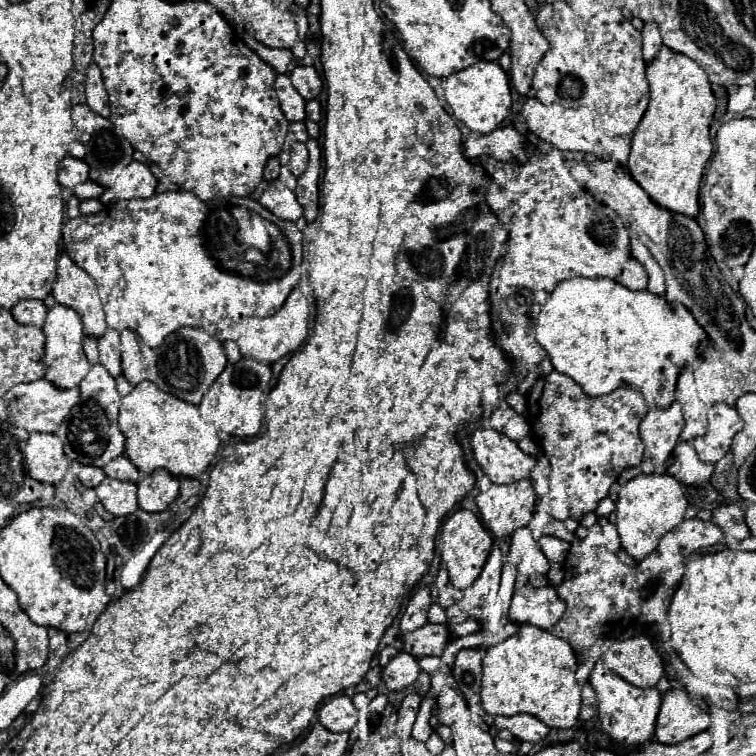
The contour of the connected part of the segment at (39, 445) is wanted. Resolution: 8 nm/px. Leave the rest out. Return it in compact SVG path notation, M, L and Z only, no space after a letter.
M31 434L25 444L25 458L29 466L29 476L41 484L57 486L69 472L69 458L63 454L61 442L57 440L55 434Z

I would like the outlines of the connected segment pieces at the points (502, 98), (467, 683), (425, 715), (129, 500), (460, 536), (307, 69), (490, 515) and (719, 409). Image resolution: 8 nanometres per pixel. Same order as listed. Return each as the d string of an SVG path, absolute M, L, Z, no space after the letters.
M479 60L469 68L451 72L445 78L443 88L445 88L445 100L451 106L455 118L477 134L487 134L498 128L512 109L511 88L507 84L507 74L501 70L497 62Z
M461 650L449 670L449 678L463 696L471 696L481 688L481 658L479 650Z
M423 696L423 700L421 700L421 708L419 708L419 712L417 712L415 726L413 726L413 732L411 732L411 738L417 740L417 742L425 742L427 736L433 732L431 726L429 726L433 702L435 702L435 700L433 700L431 696Z
M107 478L103 484L95 488L95 494L103 508L115 516L131 516L139 510L135 484Z
M467 508L457 510L445 522L445 526L441 530L441 558L443 558L443 562L445 562L445 566L449 570L451 584L455 588L465 590L481 574L481 568L483 568L485 558L491 552L491 548L493 548L493 538L489 534L489 530L483 528L479 518Z
M299 66L289 74L289 80L293 84L293 88L305 98L311 100L319 88L321 88L321 78L317 76L317 72L311 66Z
M527 478L505 484L491 484L477 494L477 506L495 536L509 536L515 528L527 526L533 518L535 492Z
M715 402L707 408L707 434L695 436L691 440L699 460L717 464L729 450L735 432L743 428L743 418L735 406L725 402Z

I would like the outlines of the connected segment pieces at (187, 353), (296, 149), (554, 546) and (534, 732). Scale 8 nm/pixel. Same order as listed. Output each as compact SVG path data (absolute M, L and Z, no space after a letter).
M185 326L177 332L171 332L157 348L149 348L141 342L141 338L133 330L121 332L121 350L123 350L123 374L137 386L143 380L151 380L163 392L169 392L177 398L183 398L191 404L201 404L205 392L213 386L213 380L223 372L227 366L227 354L223 344L207 334L203 328Z
M289 142L289 150L291 150L291 164L289 168L295 170L295 174L303 174L307 168L307 154L301 142Z
M541 536L539 538L539 548L547 556L549 562L557 562L567 554L567 550L571 548L571 542L555 538L555 536Z
M515 714L515 716L495 716L495 728L497 730L509 730L513 736L517 736L519 740L527 740L527 742L539 742L545 738L547 734L547 726L537 720L531 714Z

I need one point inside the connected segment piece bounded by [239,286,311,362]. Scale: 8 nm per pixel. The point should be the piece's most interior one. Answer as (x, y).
(269, 338)

